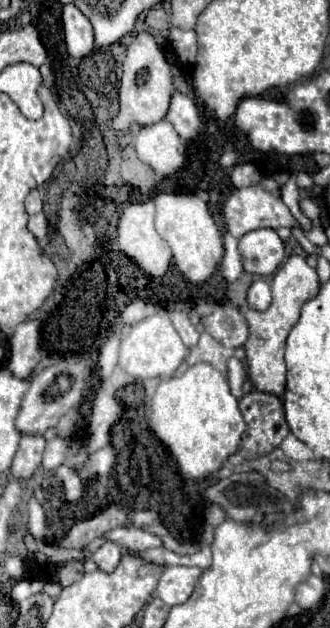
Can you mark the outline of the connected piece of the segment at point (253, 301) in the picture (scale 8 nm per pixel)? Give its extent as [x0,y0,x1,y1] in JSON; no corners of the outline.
[247,280,271,312]

